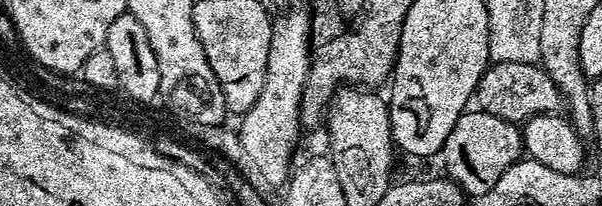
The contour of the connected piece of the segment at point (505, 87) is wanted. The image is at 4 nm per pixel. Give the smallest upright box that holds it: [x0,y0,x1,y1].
[474,61,562,122]

